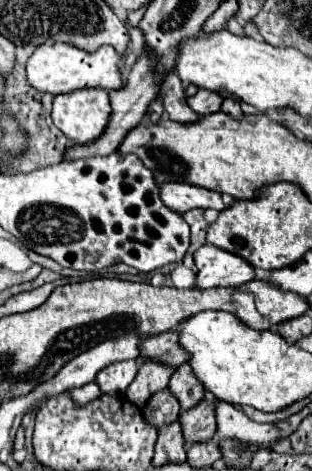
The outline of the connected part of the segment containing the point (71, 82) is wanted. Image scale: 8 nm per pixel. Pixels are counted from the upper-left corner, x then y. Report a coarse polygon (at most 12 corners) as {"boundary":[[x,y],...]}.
{"boundary":[[49,41],[27,59],[29,85],[59,95],[119,89],[121,55]]}

